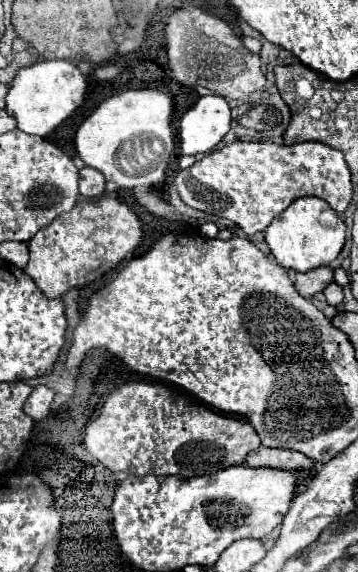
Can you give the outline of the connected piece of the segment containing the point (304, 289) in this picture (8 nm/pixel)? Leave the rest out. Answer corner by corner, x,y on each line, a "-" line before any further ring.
318,267
318,269
306,271
306,273
296,273
294,287
304,299
312,299
312,295
322,291
330,281
332,281
332,269

